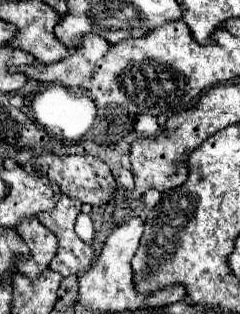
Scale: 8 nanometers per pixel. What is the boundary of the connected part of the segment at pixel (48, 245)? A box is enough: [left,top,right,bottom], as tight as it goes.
[16,220,58,280]

